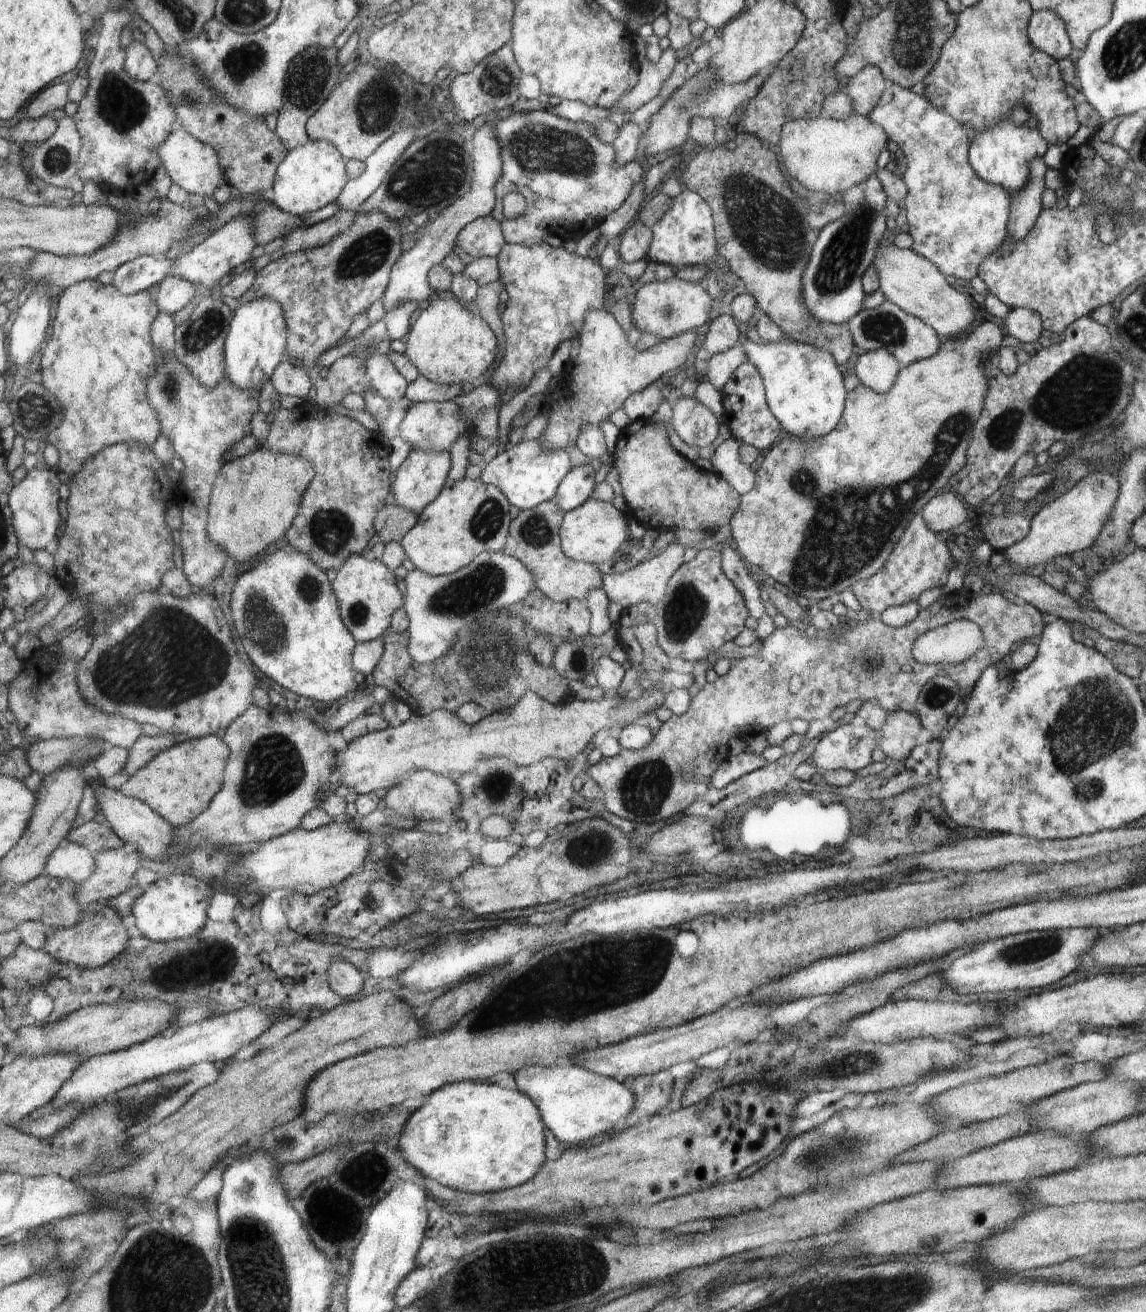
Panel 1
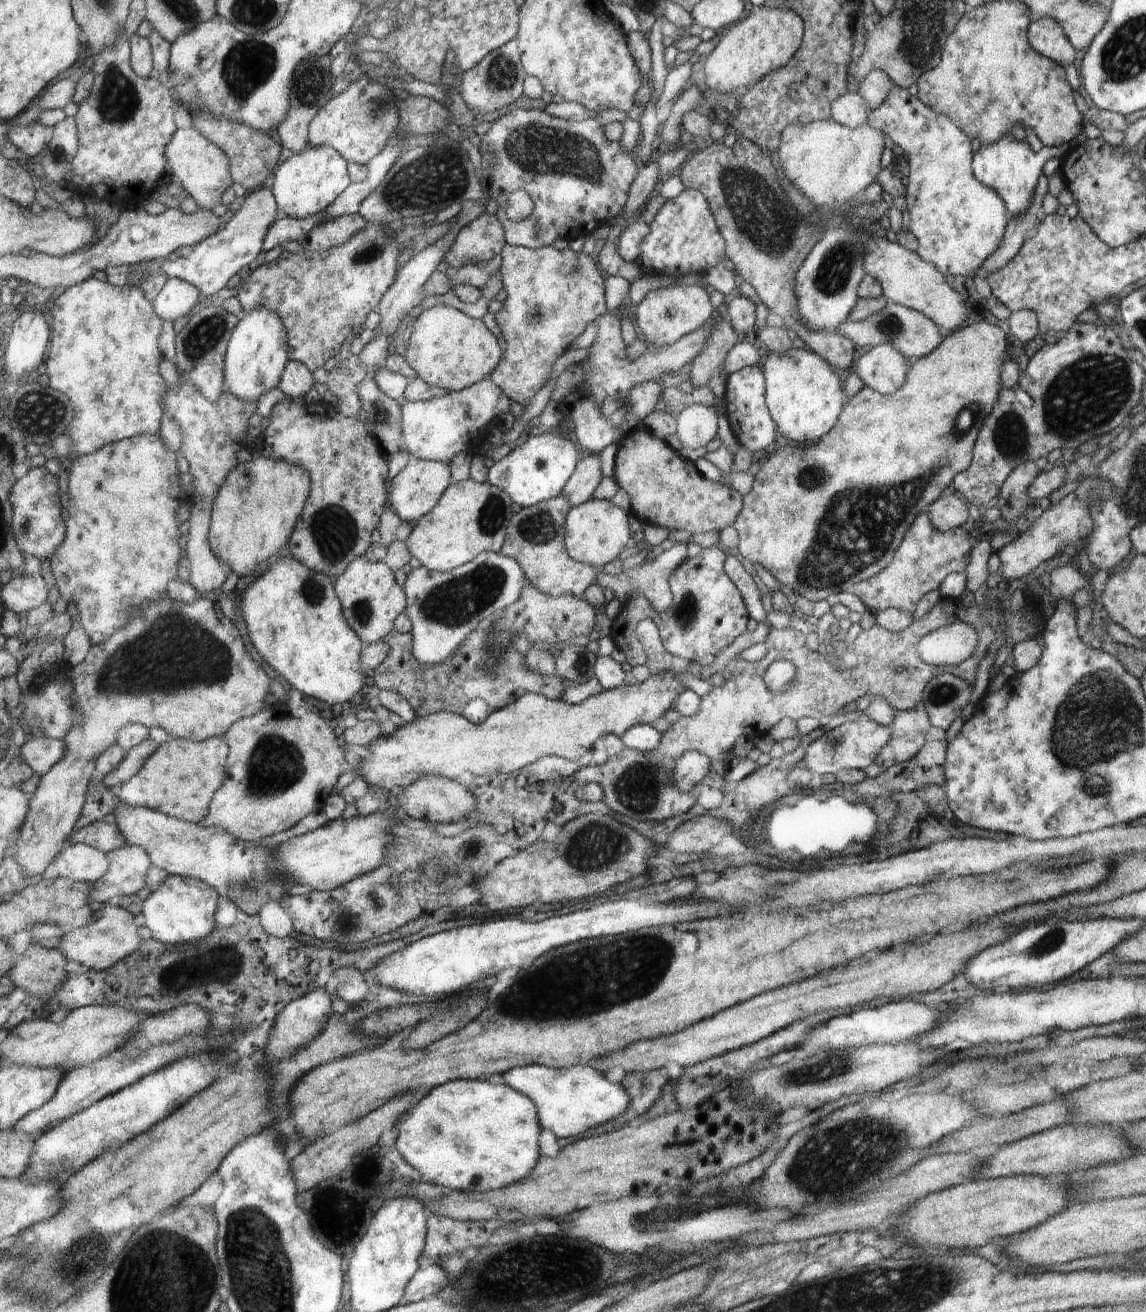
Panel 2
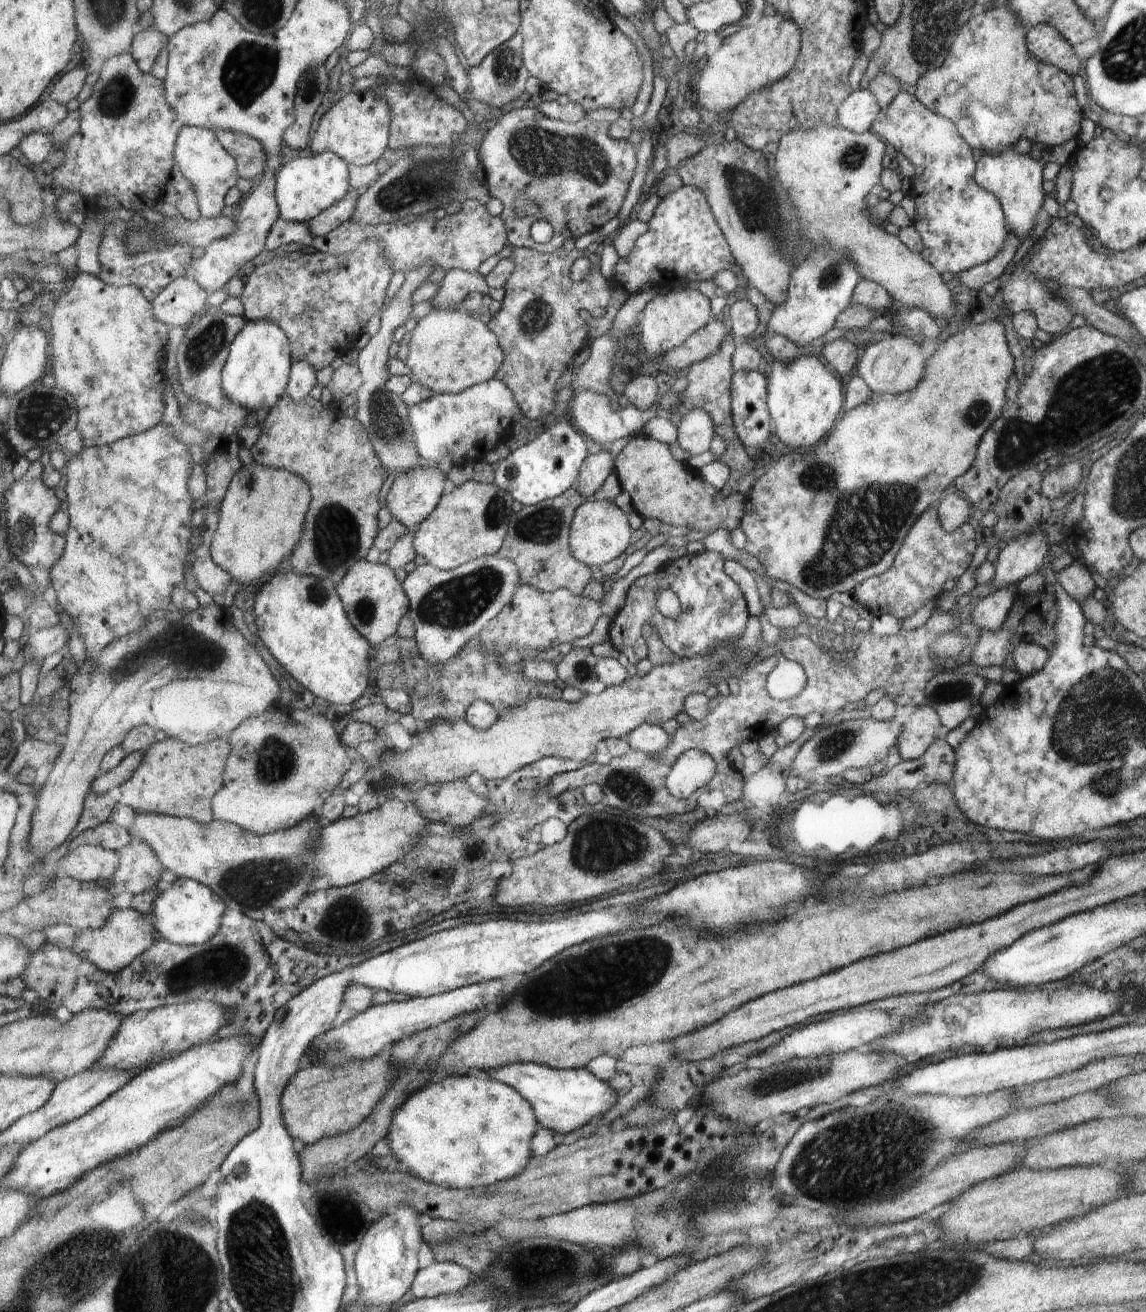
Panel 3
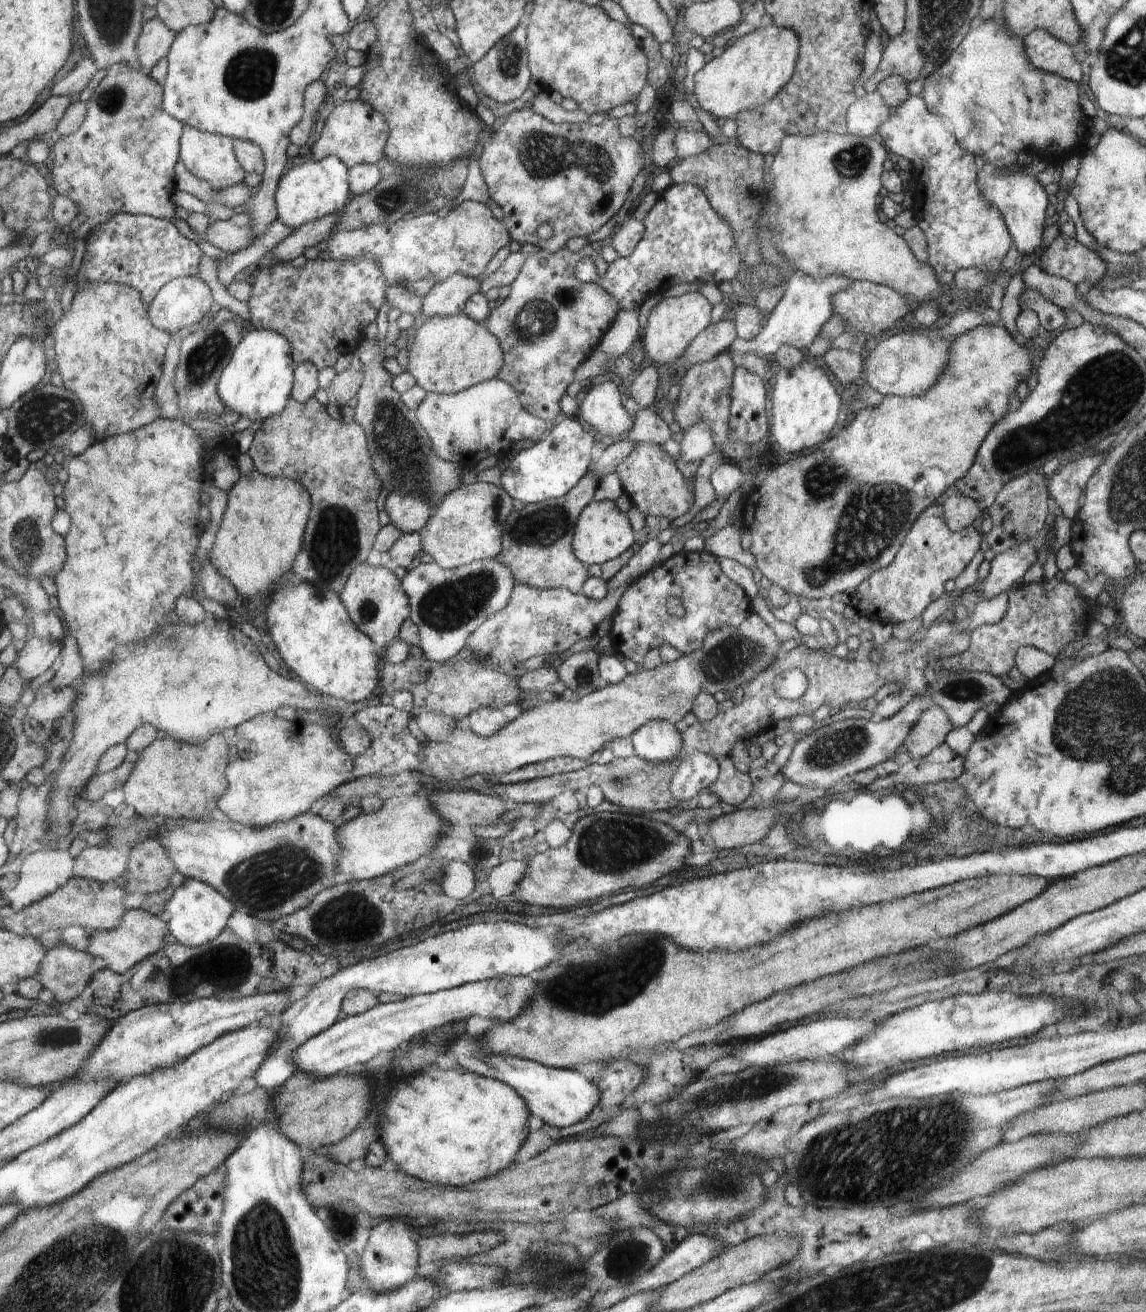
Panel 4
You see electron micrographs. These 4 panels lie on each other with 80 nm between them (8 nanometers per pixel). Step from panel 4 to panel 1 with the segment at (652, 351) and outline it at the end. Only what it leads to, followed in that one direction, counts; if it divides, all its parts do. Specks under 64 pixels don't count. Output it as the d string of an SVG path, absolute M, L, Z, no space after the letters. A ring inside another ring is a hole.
M674 276L672 280L644 284L631 296L631 308L635 327L662 339L668 339L687 331L703 331L704 322L708 322L710 318L710 296L697 282L690 284Z

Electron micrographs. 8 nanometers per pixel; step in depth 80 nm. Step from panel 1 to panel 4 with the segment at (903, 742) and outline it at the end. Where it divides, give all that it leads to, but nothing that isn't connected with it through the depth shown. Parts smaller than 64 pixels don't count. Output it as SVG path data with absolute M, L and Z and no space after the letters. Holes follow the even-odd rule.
M934 702L920 714L912 724L904 745L913 759L930 754L936 746L945 742L946 735L952 731L948 714Z

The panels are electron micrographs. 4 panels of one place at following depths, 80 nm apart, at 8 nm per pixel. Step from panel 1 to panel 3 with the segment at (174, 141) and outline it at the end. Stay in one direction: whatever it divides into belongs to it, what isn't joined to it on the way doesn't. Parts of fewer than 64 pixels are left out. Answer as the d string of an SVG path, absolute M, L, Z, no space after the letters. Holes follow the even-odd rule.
M183 126L175 147L175 164L190 184L194 186L194 194L198 197L201 216L204 218L223 217L222 210L226 205L226 197L235 187L238 178L238 166L235 158L223 148L215 132L198 126Z

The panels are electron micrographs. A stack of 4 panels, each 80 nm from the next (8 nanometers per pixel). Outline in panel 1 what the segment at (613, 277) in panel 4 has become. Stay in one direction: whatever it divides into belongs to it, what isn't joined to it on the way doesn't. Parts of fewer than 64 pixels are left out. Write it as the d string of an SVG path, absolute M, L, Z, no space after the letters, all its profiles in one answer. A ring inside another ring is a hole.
M683 189L678 196L672 199L672 206L666 216L660 218L652 226L655 239L651 242L647 259L670 264L677 270L687 266L706 265L706 262L716 254L716 236L714 236L714 214L710 206L698 193Z

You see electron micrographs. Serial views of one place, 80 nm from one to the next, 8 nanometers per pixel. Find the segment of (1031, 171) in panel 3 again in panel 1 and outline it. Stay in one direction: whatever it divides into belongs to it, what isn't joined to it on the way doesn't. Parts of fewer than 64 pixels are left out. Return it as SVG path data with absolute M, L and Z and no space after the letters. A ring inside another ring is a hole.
M1009 118L1000 120L996 126L984 132L976 132L970 145L971 166L984 181L1000 184L1014 198L1030 179L1032 160L1047 155L1046 140L1038 130L1028 130L1025 124L1017 126Z

